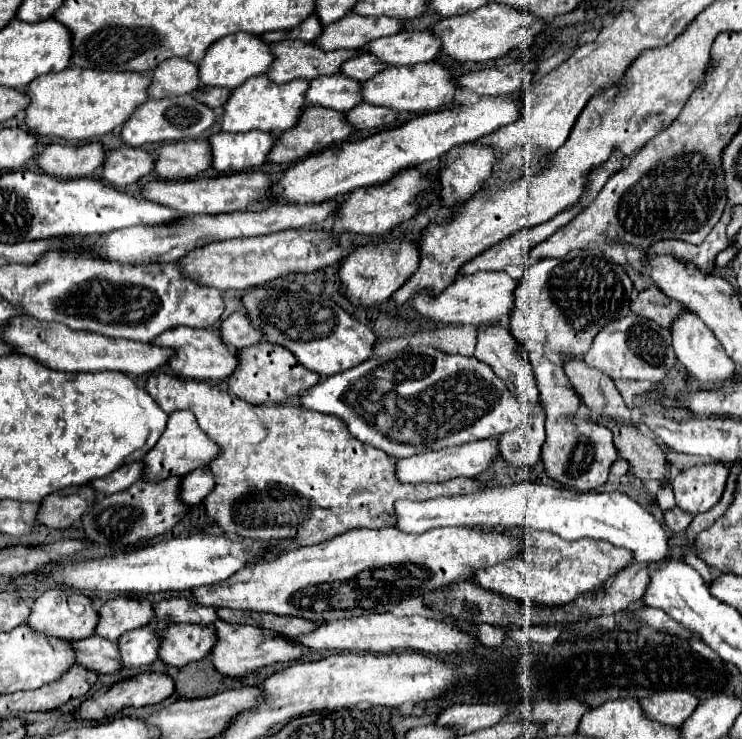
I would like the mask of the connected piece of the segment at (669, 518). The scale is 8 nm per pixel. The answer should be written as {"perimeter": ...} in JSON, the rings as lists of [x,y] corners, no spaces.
{"perimeter":[[[672,507],[672,509],[664,511],[664,521],[674,533],[682,533],[686,529],[686,525],[692,521],[692,517],[688,513],[684,513],[682,509]]]}

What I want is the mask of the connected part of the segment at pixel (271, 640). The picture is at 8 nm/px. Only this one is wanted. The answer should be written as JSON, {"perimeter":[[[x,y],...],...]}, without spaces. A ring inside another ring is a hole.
{"perimeter":[[[216,621],[214,623],[216,635],[218,635],[218,643],[212,649],[212,661],[214,667],[230,677],[244,677],[246,673],[264,667],[264,665],[272,665],[272,663],[284,663],[284,661],[298,661],[302,659],[304,651],[308,651],[306,645],[298,645],[290,639],[286,639],[284,635],[276,635],[270,629],[260,629],[260,627],[250,627],[250,625],[232,625],[232,623],[224,623],[224,621]]]}

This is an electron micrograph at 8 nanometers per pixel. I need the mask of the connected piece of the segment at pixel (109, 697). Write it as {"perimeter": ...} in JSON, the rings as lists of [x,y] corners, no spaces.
{"perimeter":[[[140,673],[134,675],[132,679],[120,681],[112,687],[102,687],[96,691],[96,695],[88,697],[86,701],[80,703],[80,707],[74,711],[74,717],[80,721],[104,721],[110,715],[114,715],[116,711],[122,711],[124,707],[144,707],[144,705],[154,705],[160,703],[164,699],[168,699],[174,691],[174,681],[168,675],[160,675],[160,673]]]}

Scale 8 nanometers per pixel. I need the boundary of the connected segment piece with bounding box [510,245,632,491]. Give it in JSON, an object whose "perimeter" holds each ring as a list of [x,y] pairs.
{"perimeter":[[[592,245],[580,251],[572,251],[562,259],[544,259],[536,265],[524,269],[524,277],[518,281],[516,287],[516,307],[510,315],[510,333],[520,345],[520,355],[526,359],[532,369],[540,391],[540,403],[546,411],[546,441],[542,445],[542,461],[546,467],[548,477],[572,485],[578,491],[588,491],[600,487],[610,473],[610,465],[616,459],[616,447],[612,441],[612,431],[604,425],[596,423],[590,417],[588,407],[582,403],[578,393],[572,389],[564,365],[570,359],[584,359],[584,353],[590,349],[596,333],[610,321],[616,321],[630,313],[630,293],[632,281],[616,261],[610,261],[602,255],[600,245]]]}

